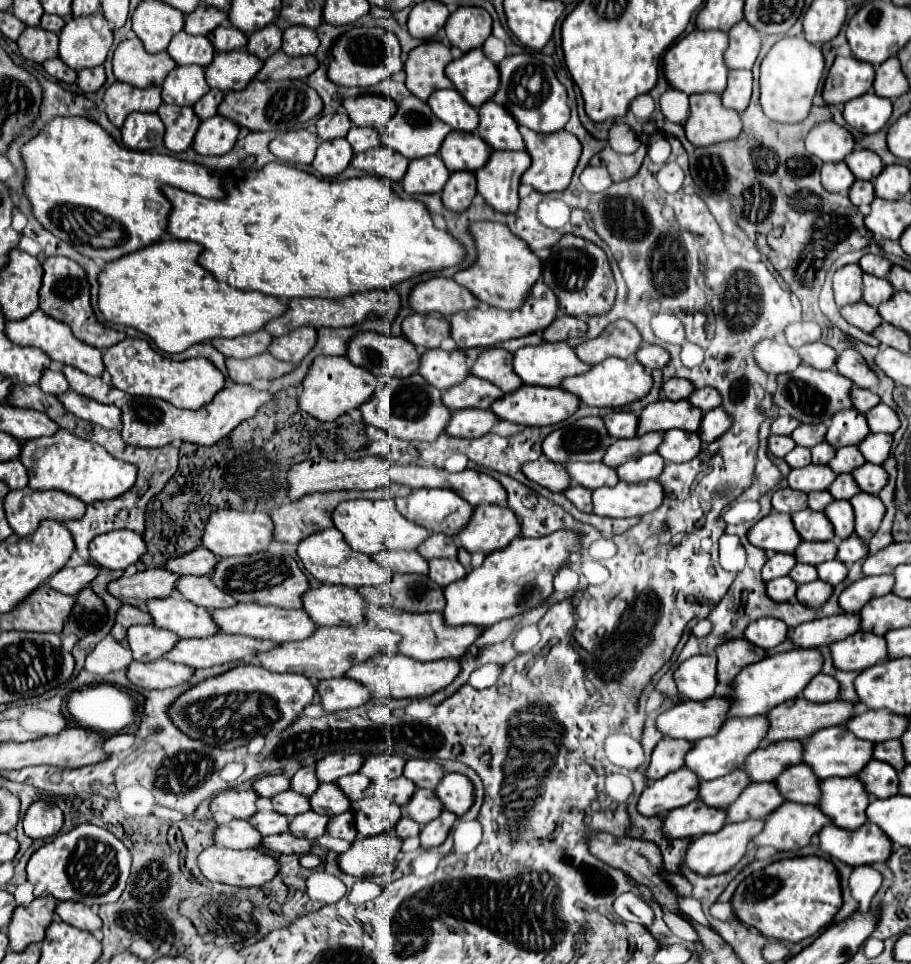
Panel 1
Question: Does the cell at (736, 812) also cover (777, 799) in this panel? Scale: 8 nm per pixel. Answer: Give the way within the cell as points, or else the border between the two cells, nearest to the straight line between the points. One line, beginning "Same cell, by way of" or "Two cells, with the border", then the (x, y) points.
Same cell, by way of (747, 801)

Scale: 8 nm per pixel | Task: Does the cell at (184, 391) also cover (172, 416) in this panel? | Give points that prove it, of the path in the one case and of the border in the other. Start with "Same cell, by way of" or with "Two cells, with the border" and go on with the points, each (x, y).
Two cells, with the border (133, 396), (155, 397), (168, 401), (174, 407), (198, 410), (204, 405), (209, 405), (213, 398), (222, 389), (225, 389), (227, 384)

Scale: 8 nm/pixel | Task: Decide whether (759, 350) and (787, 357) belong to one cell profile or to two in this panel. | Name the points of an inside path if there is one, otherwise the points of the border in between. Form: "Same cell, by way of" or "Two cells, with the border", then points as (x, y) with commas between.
Same cell, by way of (773, 356)

